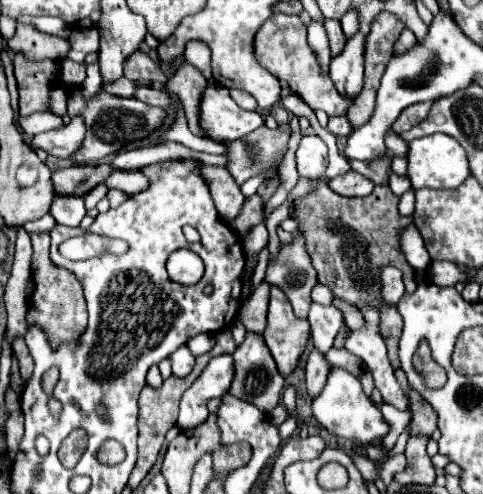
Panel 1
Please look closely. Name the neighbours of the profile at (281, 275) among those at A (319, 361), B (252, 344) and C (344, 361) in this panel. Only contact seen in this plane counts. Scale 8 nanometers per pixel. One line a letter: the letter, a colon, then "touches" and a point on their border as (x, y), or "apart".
A: apart
B: apart
C: apart

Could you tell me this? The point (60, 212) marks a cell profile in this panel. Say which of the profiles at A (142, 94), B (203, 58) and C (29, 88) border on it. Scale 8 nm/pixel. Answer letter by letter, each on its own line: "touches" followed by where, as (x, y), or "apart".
A: apart
B: apart
C: apart

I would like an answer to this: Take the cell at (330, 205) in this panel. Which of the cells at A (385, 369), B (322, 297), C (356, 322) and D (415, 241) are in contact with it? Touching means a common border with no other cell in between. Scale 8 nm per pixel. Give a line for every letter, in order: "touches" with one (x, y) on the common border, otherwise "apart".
A: touches (371, 305)
B: touches (327, 287)
C: touches (347, 303)
D: touches (402, 252)

